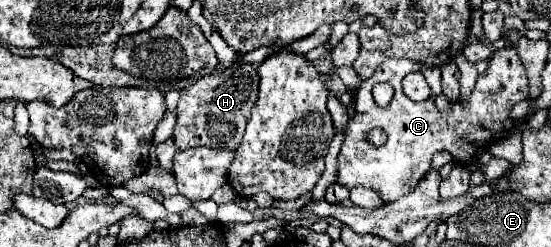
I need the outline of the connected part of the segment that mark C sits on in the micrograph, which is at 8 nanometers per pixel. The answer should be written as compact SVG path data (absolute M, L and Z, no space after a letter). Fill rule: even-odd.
M514 48L496 50L488 62L486 74L478 76L476 88L470 94L470 104L466 108L454 104L448 114L438 114L432 97L424 102L414 102L404 96L404 76L420 68L422 66L414 60L392 58L382 62L378 72L362 82L356 92L356 116L348 122L346 140L338 154L338 174L334 184L346 186L350 190L356 186L366 186L380 192L386 202L394 202L412 192L418 180L426 176L432 156L438 150L446 148L454 156L454 160L468 162L482 148L490 148L496 140L512 134L516 122L510 118L510 108L528 96L526 70L522 68L522 62L518 60ZM378 82L386 82L394 88L394 98L386 108L378 106L372 98L372 86ZM374 128L384 130L388 136L388 142L380 148L368 142L368 130Z

